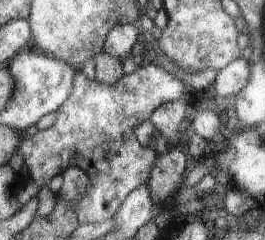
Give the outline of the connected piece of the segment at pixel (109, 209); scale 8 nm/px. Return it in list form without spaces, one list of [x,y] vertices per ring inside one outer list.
[[[155,62],[138,64],[135,71],[121,75],[111,85],[77,73],[74,89],[58,110],[55,125],[41,129],[35,135],[25,135],[23,145],[19,147],[31,179],[25,182],[23,191],[19,193],[19,210],[37,197],[53,177],[61,175],[69,167],[76,167],[93,181],[78,210],[79,224],[111,219],[130,193],[147,182],[149,169],[155,161],[156,151],[141,147],[133,137],[133,129],[163,103],[182,96],[189,96],[184,84]]]

